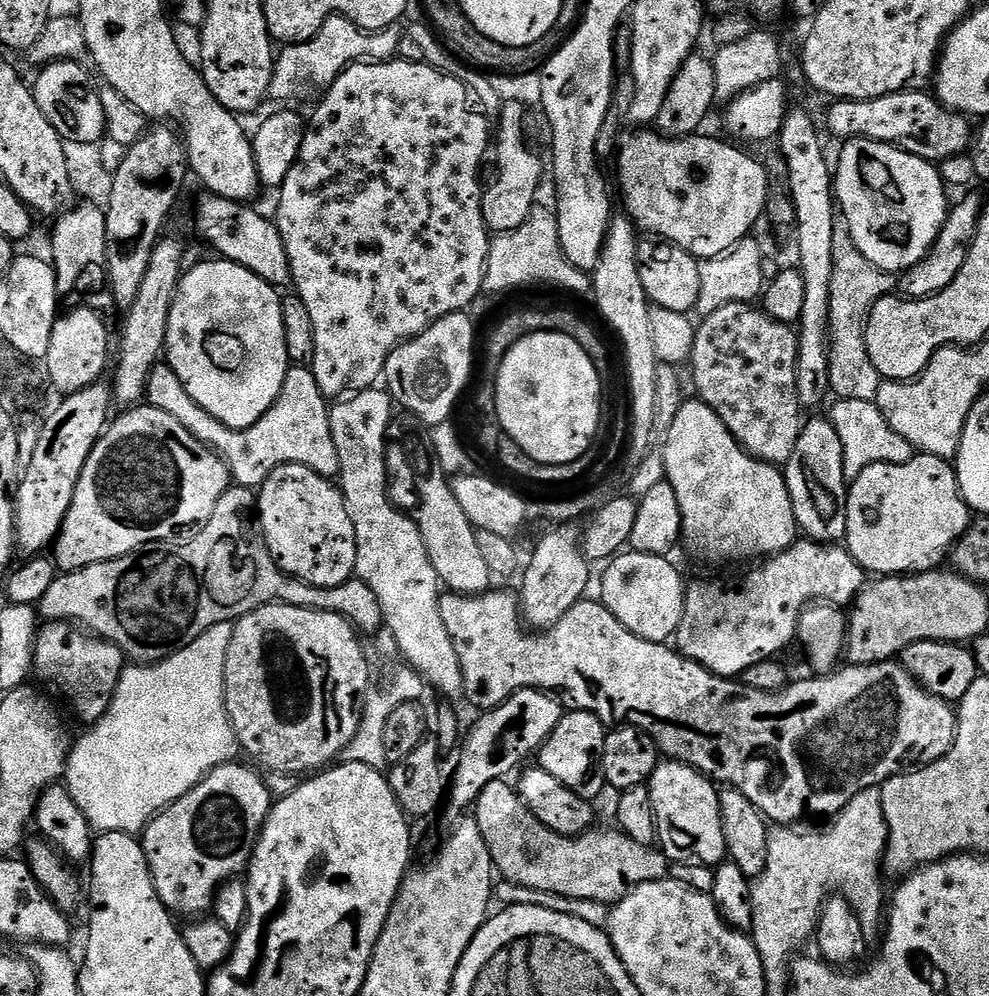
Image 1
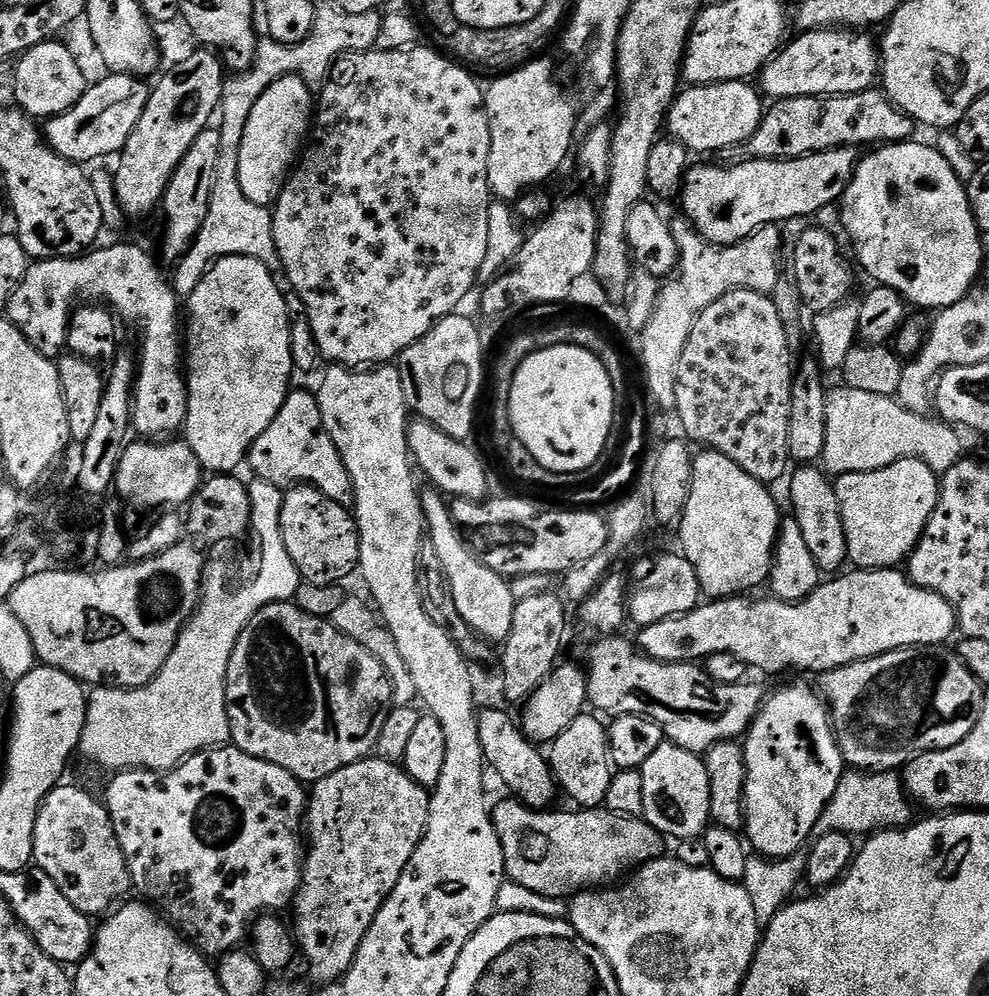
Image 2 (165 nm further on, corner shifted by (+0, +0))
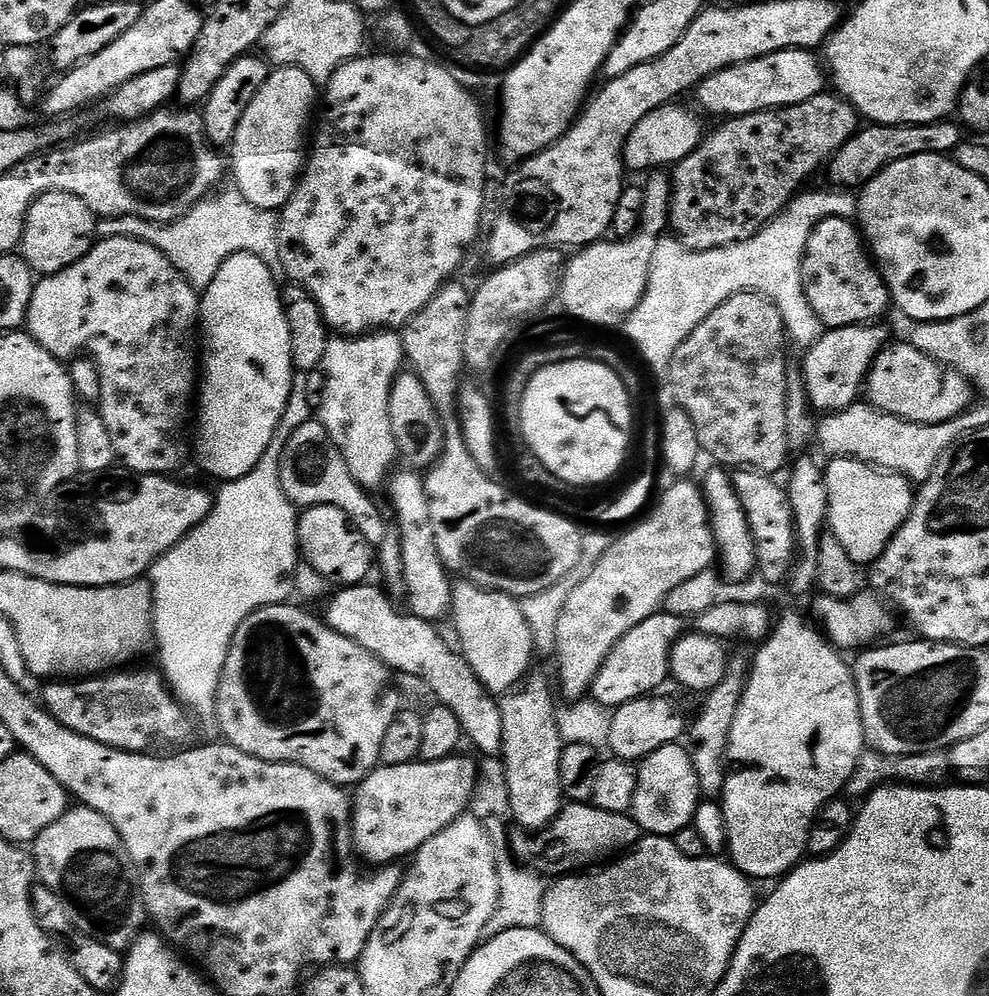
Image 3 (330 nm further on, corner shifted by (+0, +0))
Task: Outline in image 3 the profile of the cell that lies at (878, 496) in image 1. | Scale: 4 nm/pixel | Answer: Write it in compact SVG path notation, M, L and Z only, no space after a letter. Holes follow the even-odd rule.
M829 459L824 468L824 481L828 491L828 518L826 521L827 531L838 542L842 542L842 547L846 549L846 554L854 558L854 562L861 566L871 566L886 550L886 546L898 534L898 530L906 522L906 518L912 509L914 499L913 481L904 476L897 476L895 472L886 472L878 468L873 468L870 464L864 464L861 460L838 460Z

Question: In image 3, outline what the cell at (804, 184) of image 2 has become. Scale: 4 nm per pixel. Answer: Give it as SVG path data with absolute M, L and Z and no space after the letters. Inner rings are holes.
M951 119L935 120L932 124L873 124L861 127L852 139L837 150L827 169L828 176L840 190L856 190L870 183L887 164L918 154L948 156L962 143L962 128Z

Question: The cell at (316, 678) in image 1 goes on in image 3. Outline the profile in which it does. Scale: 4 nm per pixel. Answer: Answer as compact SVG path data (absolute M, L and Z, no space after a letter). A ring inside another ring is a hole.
M292 602L283 604L271 604L265 608L260 608L242 622L242 626L234 634L232 645L226 658L226 666L220 675L220 685L216 691L216 714L215 723L220 723L220 732L227 743L232 744L238 750L250 754L259 760L265 760L271 764L297 764L306 770L314 770L322 778L341 786L355 786L369 776L380 764L380 751L382 741L386 734L386 729L390 727L390 722L402 710L400 696L396 693L396 688L392 685L393 673L374 654L362 650L350 638L338 634L323 619L311 616L308 612L303 612L300 608L295 608Z

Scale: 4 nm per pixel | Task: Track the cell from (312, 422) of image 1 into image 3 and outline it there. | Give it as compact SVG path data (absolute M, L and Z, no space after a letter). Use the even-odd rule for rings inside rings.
M319 419L306 421L288 439L288 445L280 456L280 485L295 504L297 509L313 508L314 506L338 506L350 518L350 522L373 546L380 545L390 528L384 525L384 516L380 508L371 500L369 493L357 484L354 474L350 474L350 466L346 466L346 458L334 446L330 434L320 424Z

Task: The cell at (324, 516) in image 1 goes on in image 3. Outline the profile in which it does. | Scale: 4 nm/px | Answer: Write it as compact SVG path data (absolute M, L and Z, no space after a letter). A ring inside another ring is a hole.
M314 506L299 513L296 526L303 563L314 566L333 585L363 584L374 572L374 548L338 506Z

